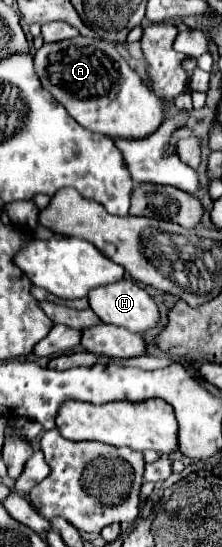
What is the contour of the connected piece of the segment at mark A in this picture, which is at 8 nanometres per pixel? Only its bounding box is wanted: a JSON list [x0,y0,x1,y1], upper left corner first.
[35,35,163,137]

